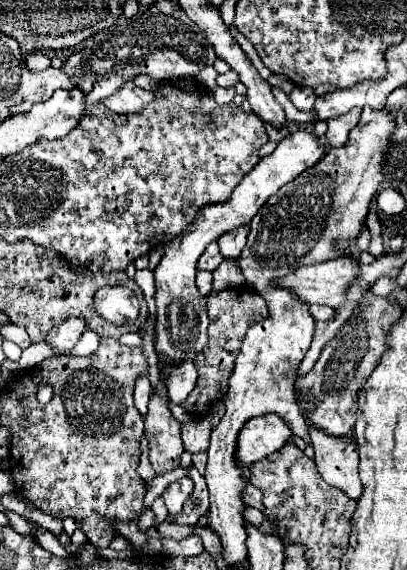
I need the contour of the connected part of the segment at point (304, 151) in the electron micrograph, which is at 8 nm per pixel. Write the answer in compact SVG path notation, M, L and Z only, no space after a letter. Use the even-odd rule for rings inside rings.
M289 134L280 141L273 154L261 158L257 166L245 174L241 184L235 186L231 198L227 202L209 204L199 210L195 220L183 228L181 234L177 234L171 242L165 244L165 254L155 268L155 284L157 284L157 352L167 360L189 360L199 354L199 350L207 344L207 300L199 294L195 286L195 274L197 274L197 260L207 248L207 244L221 234L229 232L231 228L237 228L241 224L251 222L251 218L257 214L257 210L273 196L283 184L295 180L303 170L319 162L323 158L325 148L317 142L313 134L301 135Z

